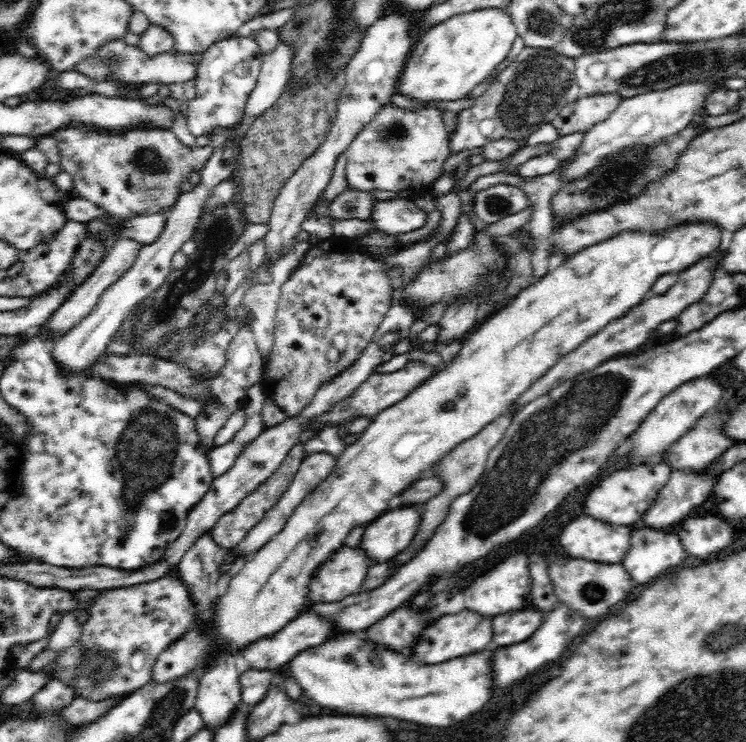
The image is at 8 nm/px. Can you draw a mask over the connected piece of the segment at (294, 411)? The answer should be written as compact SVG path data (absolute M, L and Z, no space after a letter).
M330 235L312 246L298 269L282 284L278 310L274 315L274 344L261 380L264 393L289 417L299 415L312 400L316 389L354 364L374 338L384 316L397 296L391 271L397 266L376 259L354 238Z

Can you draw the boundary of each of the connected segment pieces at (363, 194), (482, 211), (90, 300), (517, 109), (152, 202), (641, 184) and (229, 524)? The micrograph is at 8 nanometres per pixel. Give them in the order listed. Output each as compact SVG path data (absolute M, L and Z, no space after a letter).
M347 188L338 194L330 205L332 216L339 219L366 219L370 214L371 204L376 199L368 191Z
M499 183L474 194L473 211L487 223L511 217L514 213L524 210L530 199L526 192L515 185Z
M120 238L118 242L110 248L110 251L107 252L104 260L99 262L98 266L94 268L92 274L74 289L71 296L66 302L60 304L60 308L58 308L52 316L48 317L40 325L43 334L45 334L45 338L51 338L53 341L60 340L60 338L66 336L74 326L78 326L82 320L86 320L88 315L95 310L105 290L108 290L108 288L120 280L128 270L132 269L132 266L136 263L140 250L140 243Z
M525 46L514 62L487 86L486 92L477 98L477 102L471 108L457 113L455 127L448 133L449 156L462 154L466 150L484 146L488 142L502 137L510 137L516 140L528 138L540 125L550 123L557 117L560 110L569 102L587 97L589 94L576 81L575 66L574 59L560 53L558 48L545 49Z
M66 127L52 134L61 151L60 170L71 174L72 188L77 194L102 207L107 213L129 219L135 216L148 216L156 212L168 213L182 194L182 184L188 184L194 172L204 170L214 154L212 146L186 146L170 130L144 129L122 133L94 133L82 127Z
M706 122L688 123L682 130L670 136L669 139L662 139L657 145L634 145L626 149L617 150L605 158L599 165L596 165L587 175L574 177L572 181L566 181L559 190L552 194L550 201L550 212L552 213L552 224L554 230L560 229L564 224L570 224L586 214L596 214L600 210L608 210L610 206L618 202L628 202L632 198L638 198L644 194L646 186L660 182L666 174L678 166L678 158L682 152L690 146L694 138L708 130Z
M300 441L298 444L295 444L286 455L286 458L282 461L282 464L262 484L260 484L256 490L253 490L248 496L244 497L242 502L240 502L238 506L235 506L231 512L218 518L209 530L209 534L211 534L210 538L216 542L216 544L219 544L220 547L226 549L236 547L244 540L248 531L254 528L254 526L264 518L268 509L272 508L272 506L278 502L282 493L285 492L290 481L298 472L300 463L307 453L306 444L306 441Z

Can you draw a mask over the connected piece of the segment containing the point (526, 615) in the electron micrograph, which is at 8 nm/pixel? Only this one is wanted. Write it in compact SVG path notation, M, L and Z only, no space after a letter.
M526 607L496 615L493 617L493 646L504 646L528 640L542 626L542 622L546 620L544 617L546 613L536 607Z

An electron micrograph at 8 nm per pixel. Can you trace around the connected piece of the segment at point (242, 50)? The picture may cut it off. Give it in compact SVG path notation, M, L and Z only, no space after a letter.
M231 35L214 42L201 53L197 77L194 80L197 95L189 101L189 117L186 118L192 135L211 135L216 126L232 129L242 126L246 102L258 82L262 58L263 53L252 36Z

